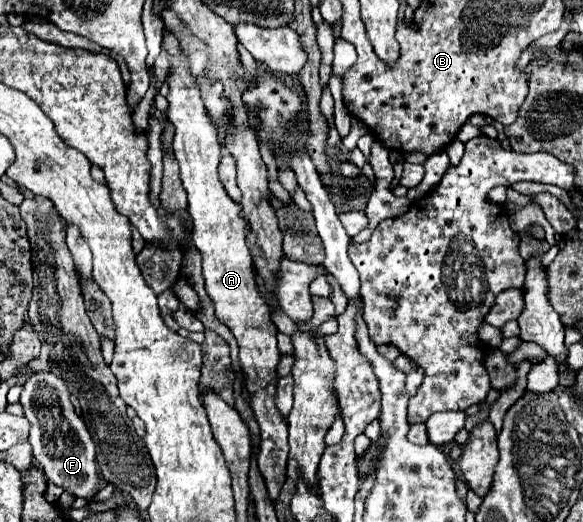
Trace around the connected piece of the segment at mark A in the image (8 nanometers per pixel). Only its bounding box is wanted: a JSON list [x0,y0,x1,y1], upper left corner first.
[162,31,288,501]

